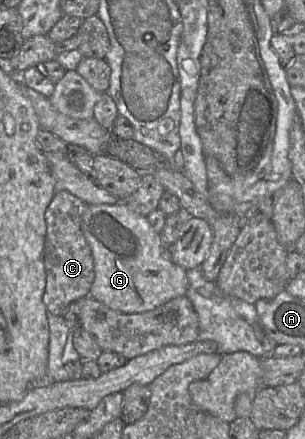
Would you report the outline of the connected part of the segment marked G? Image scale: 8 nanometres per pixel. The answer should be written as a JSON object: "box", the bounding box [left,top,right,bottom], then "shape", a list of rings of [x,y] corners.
{"box":[81,202,187,314],"shape":[[[124,202],[87,204],[81,228],[94,263],[95,278],[89,297],[115,311],[132,314],[153,310],[186,295],[187,270],[171,260],[160,233],[153,229],[147,217],[133,212]]]}

